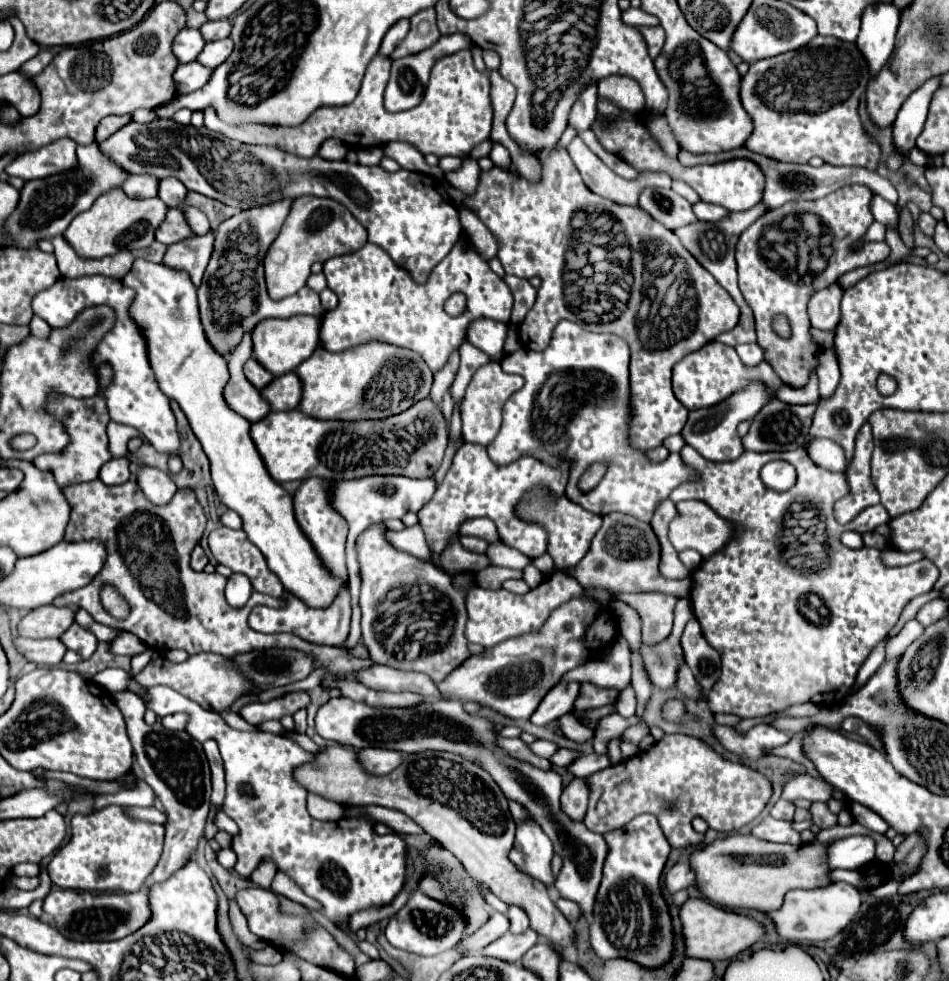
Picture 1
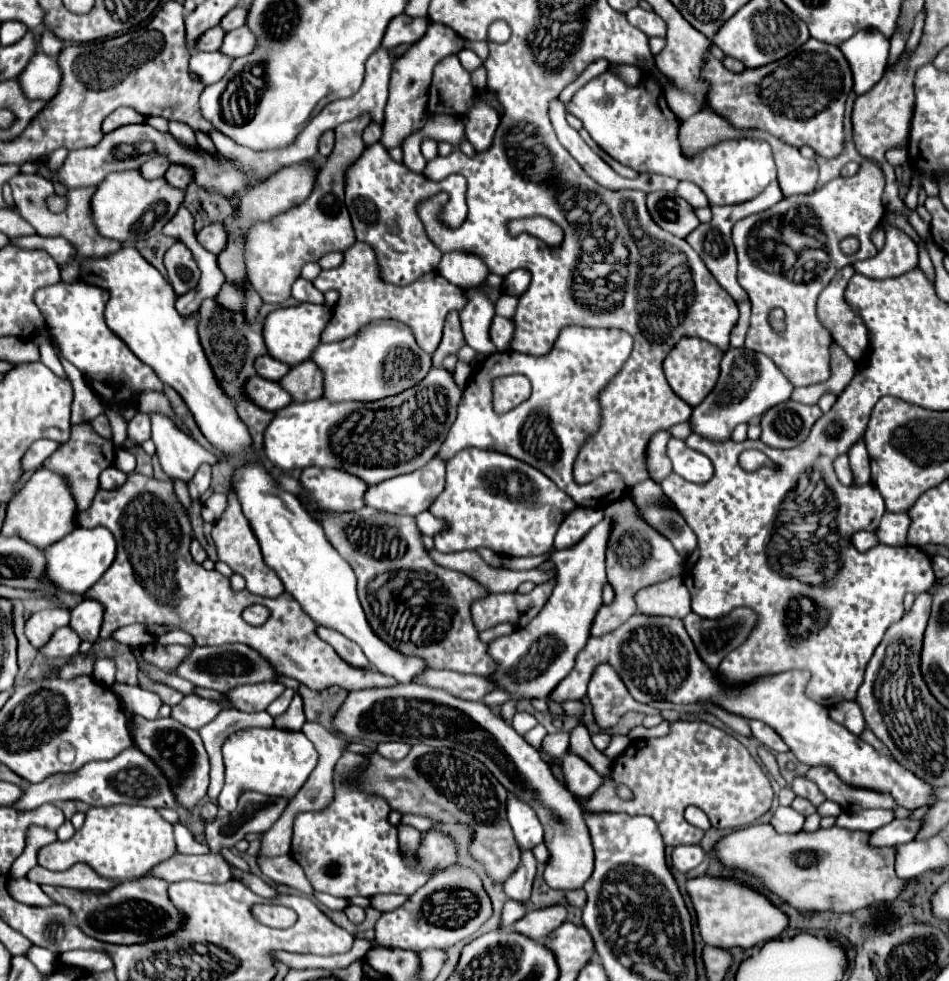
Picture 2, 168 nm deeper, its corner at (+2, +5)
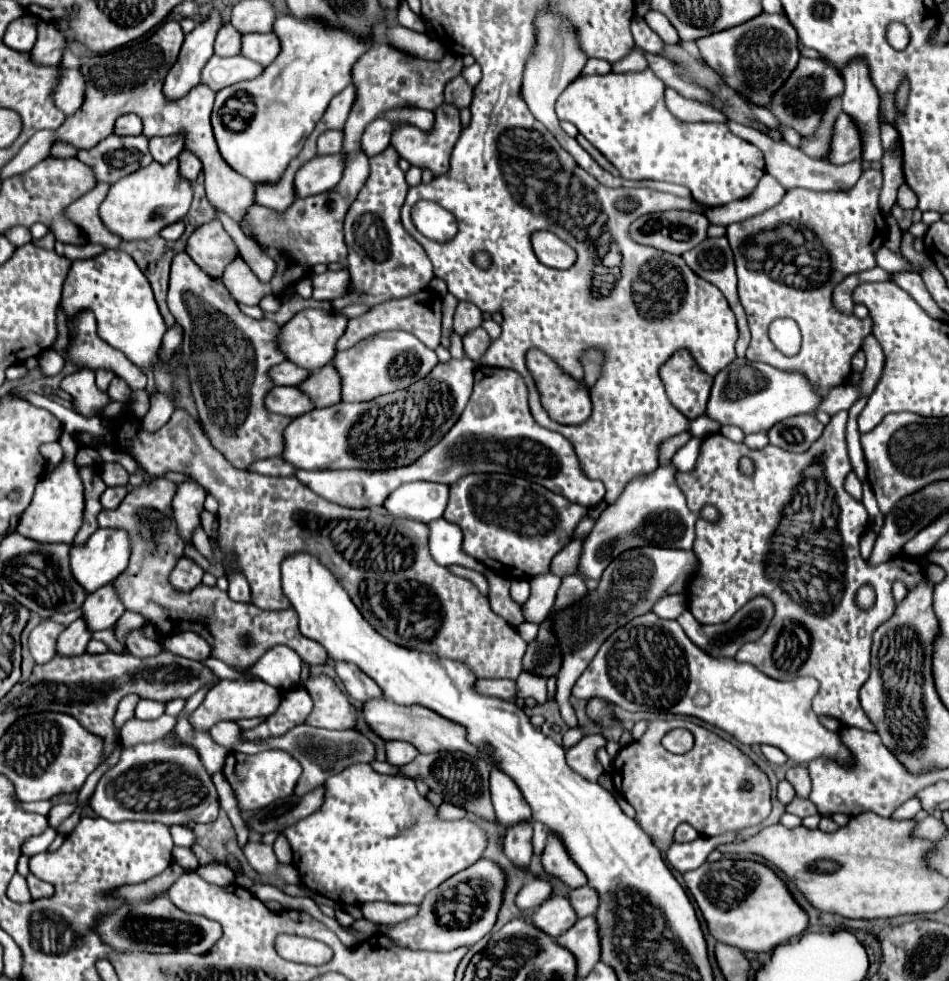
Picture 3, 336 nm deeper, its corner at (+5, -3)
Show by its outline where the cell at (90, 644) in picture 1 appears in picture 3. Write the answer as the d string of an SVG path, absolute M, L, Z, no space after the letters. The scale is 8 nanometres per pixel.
M113 583L103 585L95 593L89 593L83 603L83 617L91 631L113 627L123 613L125 613L123 601L119 601Z

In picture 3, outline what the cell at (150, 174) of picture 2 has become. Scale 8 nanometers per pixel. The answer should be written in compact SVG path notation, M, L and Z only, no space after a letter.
M183 133L149 139L149 151L155 161L169 163L173 157L177 157L183 151Z

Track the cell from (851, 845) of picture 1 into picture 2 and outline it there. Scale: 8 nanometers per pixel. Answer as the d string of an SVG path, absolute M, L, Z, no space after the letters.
M894 819L888 825L878 827L876 831L870 833L870 845L874 847L892 847L898 843L908 843L914 839L918 833L922 821L912 821L912 819Z

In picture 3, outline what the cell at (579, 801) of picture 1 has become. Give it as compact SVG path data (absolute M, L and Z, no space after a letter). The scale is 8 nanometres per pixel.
M601 733L583 737L577 745L573 745L567 751L567 765L583 775L589 781L597 781L597 777L603 773L603 767L597 759L597 751L607 745L607 739Z

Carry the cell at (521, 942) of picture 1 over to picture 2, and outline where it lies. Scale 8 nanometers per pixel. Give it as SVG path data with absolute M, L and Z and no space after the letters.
M554 905L538 911L528 911L520 921L512 925L512 931L522 933L524 937L530 937L532 941L542 941L552 933L556 927L560 927L566 919L566 907Z

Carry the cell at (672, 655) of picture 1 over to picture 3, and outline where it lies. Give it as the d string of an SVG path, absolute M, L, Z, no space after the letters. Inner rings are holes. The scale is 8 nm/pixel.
M647 613L619 627L601 645L589 667L577 679L573 695L577 699L599 697L625 711L699 717L705 723L723 729L739 743L775 745L795 763L809 763L817 757L851 763L851 753L839 741L839 735L827 731L811 709L811 699L817 689L819 683L813 677L777 681L749 663L711 657L689 641L677 621ZM699 691L709 695L705 707L693 703L693 697Z

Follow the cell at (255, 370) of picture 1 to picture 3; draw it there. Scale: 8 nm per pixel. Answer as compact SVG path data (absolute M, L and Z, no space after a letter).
M285 361L281 365L275 365L269 371L269 375L275 385L299 385L309 377L309 371L291 363L291 361Z

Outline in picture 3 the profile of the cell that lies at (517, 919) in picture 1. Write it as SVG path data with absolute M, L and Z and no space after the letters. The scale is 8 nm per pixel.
M525 821L525 823L519 823L519 825L507 827L507 835L505 835L503 847L505 847L507 857L515 865L527 867L529 859L533 855L533 849L531 849L531 823Z

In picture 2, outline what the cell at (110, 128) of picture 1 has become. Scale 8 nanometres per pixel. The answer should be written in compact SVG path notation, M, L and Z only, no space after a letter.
M120 107L120 109L116 109L114 113L110 113L110 115L106 117L106 121L102 123L102 133L110 133L110 131L122 127L122 125L142 123L142 121L144 121L144 117L142 117L138 111L134 111L134 109L130 109L130 107Z

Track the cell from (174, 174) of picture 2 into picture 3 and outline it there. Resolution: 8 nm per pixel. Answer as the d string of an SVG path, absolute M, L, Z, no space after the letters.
M183 149L183 153L179 153L179 171L185 179L195 181L195 177L201 173L199 157L195 157L195 153L191 153L189 149Z

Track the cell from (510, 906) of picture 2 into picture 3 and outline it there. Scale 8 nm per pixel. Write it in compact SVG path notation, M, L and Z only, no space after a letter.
M531 879L517 895L519 909L535 909L553 895L553 885L547 879Z

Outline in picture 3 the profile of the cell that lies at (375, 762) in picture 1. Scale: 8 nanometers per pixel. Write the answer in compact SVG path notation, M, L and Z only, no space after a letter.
M389 741L387 743L387 761L391 765L401 767L401 765L413 761L417 755L419 755L419 751L407 741Z

